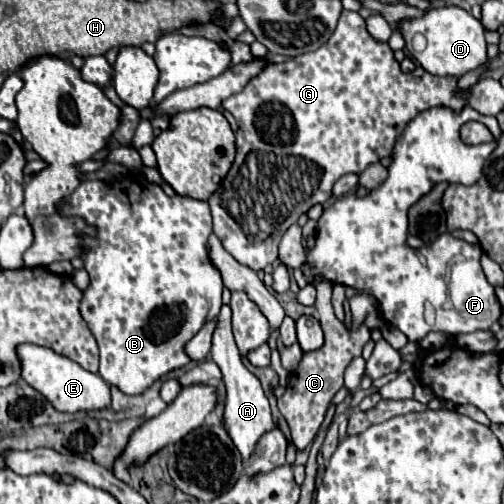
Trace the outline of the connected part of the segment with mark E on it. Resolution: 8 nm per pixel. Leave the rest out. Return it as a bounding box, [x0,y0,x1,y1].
[18,345,110,413]

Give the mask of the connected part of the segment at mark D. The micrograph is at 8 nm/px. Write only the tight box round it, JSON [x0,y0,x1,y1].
[400,7,488,77]

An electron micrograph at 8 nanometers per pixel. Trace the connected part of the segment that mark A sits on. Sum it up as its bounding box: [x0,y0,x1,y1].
[210,305,274,459]

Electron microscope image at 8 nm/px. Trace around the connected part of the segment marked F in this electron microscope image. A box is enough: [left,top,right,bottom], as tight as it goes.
[304,105,502,343]

